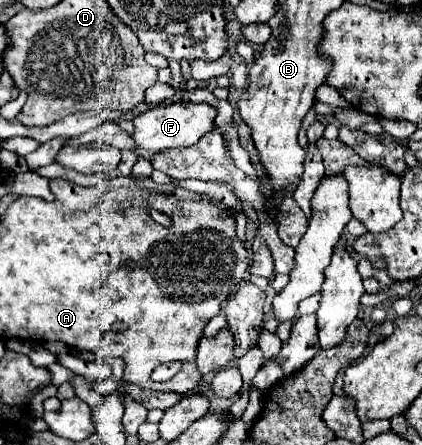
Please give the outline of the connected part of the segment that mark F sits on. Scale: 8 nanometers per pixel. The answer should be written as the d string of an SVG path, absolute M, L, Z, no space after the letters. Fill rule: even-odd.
M177 101L167 107L153 107L133 119L135 123L135 133L133 139L137 143L137 155L149 157L157 151L167 151L167 149L181 149L197 143L205 131L211 131L215 127L215 117L217 109L211 107L209 103L191 103L191 101Z

